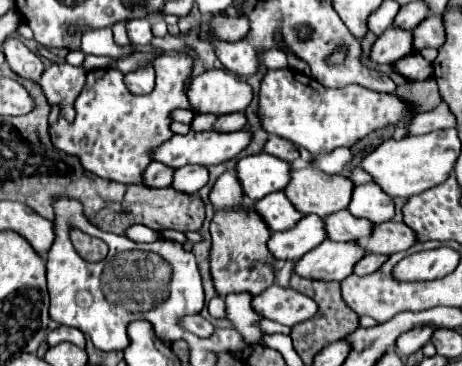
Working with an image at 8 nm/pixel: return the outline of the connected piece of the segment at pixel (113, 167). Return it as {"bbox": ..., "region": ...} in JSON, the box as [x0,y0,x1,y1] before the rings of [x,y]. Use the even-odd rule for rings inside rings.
{"bbox":[50,55,192,183],"region":[[[160,55],[160,57],[156,57],[156,61],[154,61],[156,87],[148,95],[132,95],[122,81],[122,73],[116,69],[90,71],[86,85],[84,85],[84,91],[76,99],[76,119],[72,123],[68,123],[60,117],[56,121],[56,125],[50,127],[50,137],[52,137],[54,147],[68,153],[68,155],[78,157],[86,171],[92,171],[94,175],[98,175],[102,179],[110,179],[110,181],[118,181],[118,183],[140,183],[144,165],[150,163],[148,151],[152,147],[158,147],[160,143],[164,143],[164,139],[168,139],[168,135],[172,135],[170,111],[176,107],[190,109],[188,99],[186,99],[186,79],[190,75],[190,67],[192,67],[192,63],[186,55]]]}

